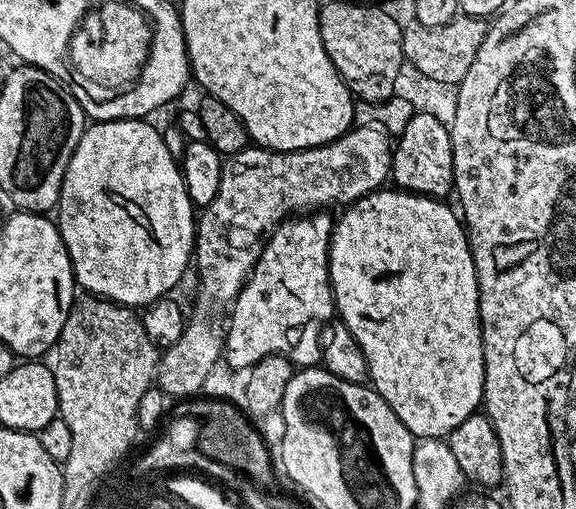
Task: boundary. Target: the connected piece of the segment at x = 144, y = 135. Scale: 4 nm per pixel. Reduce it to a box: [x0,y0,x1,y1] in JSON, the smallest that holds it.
[57,118,197,308]

